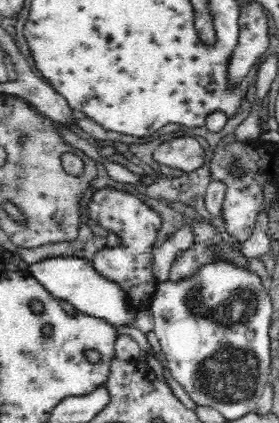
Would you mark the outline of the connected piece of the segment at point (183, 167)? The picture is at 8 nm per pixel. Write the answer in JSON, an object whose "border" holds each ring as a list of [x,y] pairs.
{"border":[[[192,137],[165,140],[155,149],[153,160],[183,172],[195,171],[205,161],[205,149]]]}

